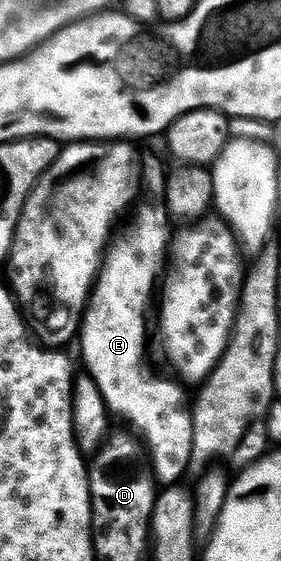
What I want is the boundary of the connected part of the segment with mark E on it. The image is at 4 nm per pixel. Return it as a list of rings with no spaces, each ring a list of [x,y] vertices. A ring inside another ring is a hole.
[[[151,158],[147,162],[146,159],[145,190],[151,193],[155,201],[151,206],[151,218],[141,219],[120,242],[118,239],[108,249],[83,316],[81,342],[83,338],[86,373],[95,381],[108,411],[116,419],[124,418],[147,441],[147,450],[151,453],[150,469],[154,477],[160,483],[175,484],[183,473],[188,473],[191,465],[193,424],[189,398],[187,402],[183,395],[184,387],[178,381],[154,378],[143,367],[147,309],[151,306],[151,297],[154,294],[156,297],[173,246],[173,233],[167,227],[169,215],[164,201],[168,183],[169,176],[163,172],[162,160]]]

